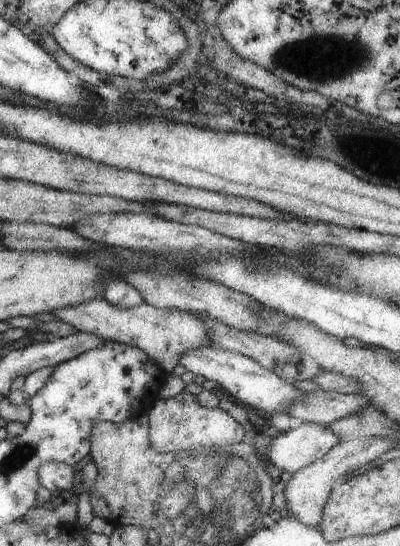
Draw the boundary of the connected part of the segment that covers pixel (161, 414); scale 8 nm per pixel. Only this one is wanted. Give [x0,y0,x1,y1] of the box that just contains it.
[148,391,249,453]

